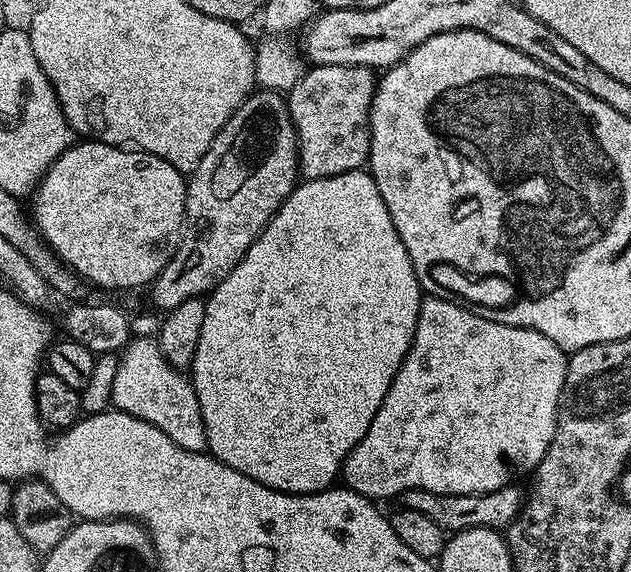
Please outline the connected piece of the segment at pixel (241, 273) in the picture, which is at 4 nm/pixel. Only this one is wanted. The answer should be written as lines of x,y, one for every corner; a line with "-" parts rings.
354,169
341,175
296,184
234,271
206,298
205,323
201,323
201,339
197,339
197,355
189,370
189,380
195,386
207,436
206,448
211,456
222,465
233,467
233,471
241,471
241,475
249,475
249,479
282,493
319,493
332,488
347,456
357,443
361,443
365,431
369,431
369,423
373,423
409,351
424,296
421,279
413,271
409,251
405,251
405,243
401,243
397,227
393,227
393,219
389,219
381,191
377,191
377,183
370,172

